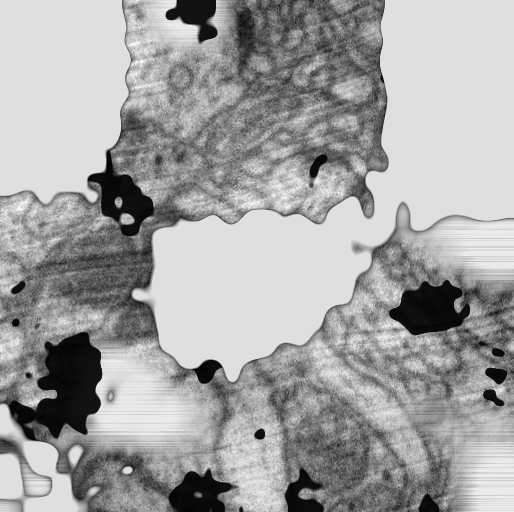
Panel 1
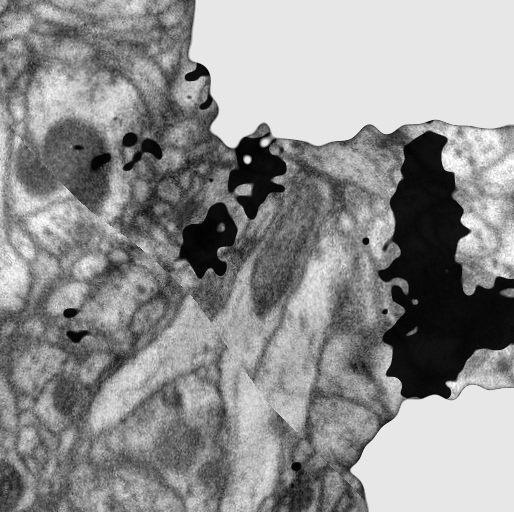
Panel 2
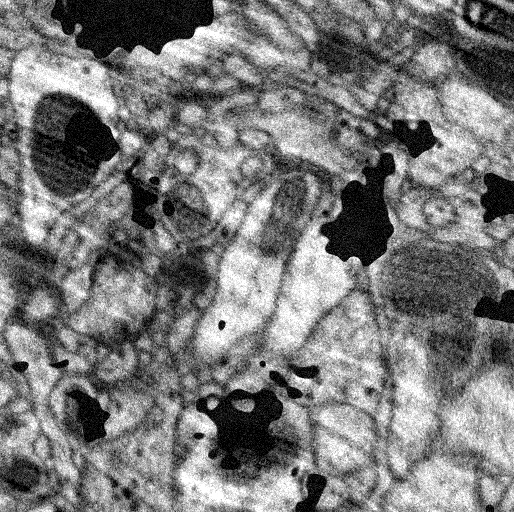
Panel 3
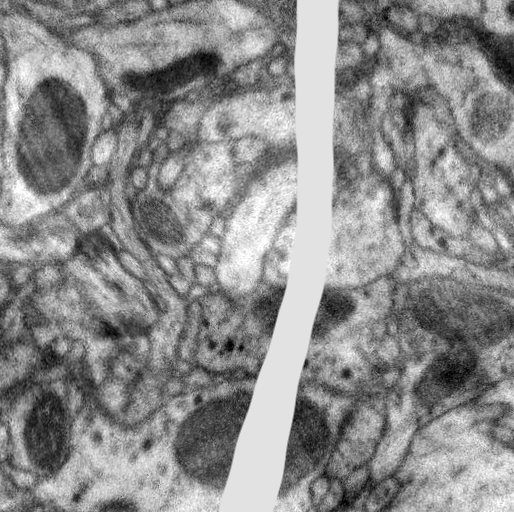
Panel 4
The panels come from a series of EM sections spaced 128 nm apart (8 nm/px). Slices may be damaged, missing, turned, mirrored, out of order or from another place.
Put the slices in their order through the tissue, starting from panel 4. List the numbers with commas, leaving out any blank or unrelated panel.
4, 3, 2, 1

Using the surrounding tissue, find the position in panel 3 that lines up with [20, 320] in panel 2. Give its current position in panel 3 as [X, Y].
[21, 318]

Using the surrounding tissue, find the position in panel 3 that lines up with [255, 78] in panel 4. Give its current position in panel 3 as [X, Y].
[260, 82]

